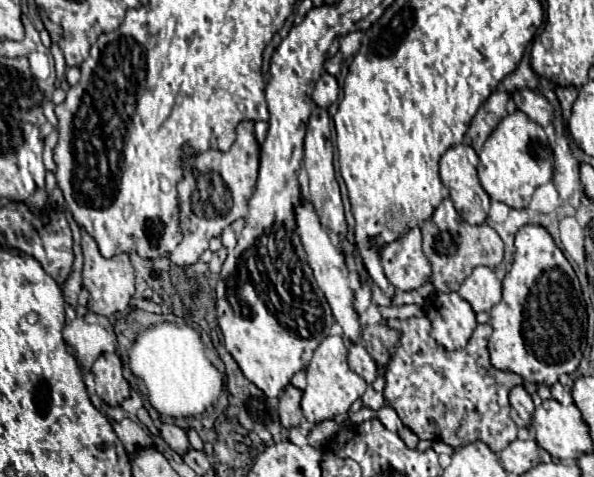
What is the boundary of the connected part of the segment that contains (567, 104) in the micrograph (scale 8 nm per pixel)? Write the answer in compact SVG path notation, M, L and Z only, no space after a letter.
M557 88L555 90L557 92L557 96L559 96L559 102L561 102L561 108L563 108L563 116L565 116L565 120L571 116L571 106L573 106L573 102L575 102L575 96L577 96L577 90L575 88Z

